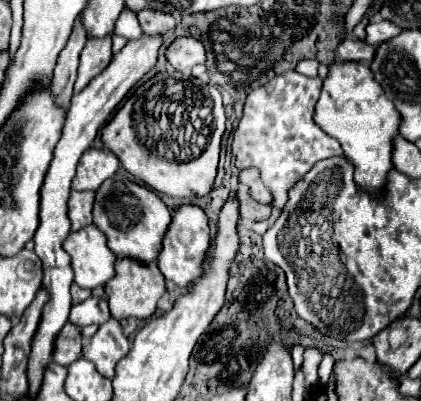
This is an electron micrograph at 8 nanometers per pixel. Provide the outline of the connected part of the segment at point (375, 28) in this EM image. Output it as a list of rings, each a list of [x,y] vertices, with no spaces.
[[[382,20],[382,22],[370,22],[366,26],[366,34],[368,34],[368,44],[372,46],[380,46],[382,42],[388,42],[390,38],[398,36],[402,32],[402,28],[398,28],[396,24],[390,24],[388,20]]]

